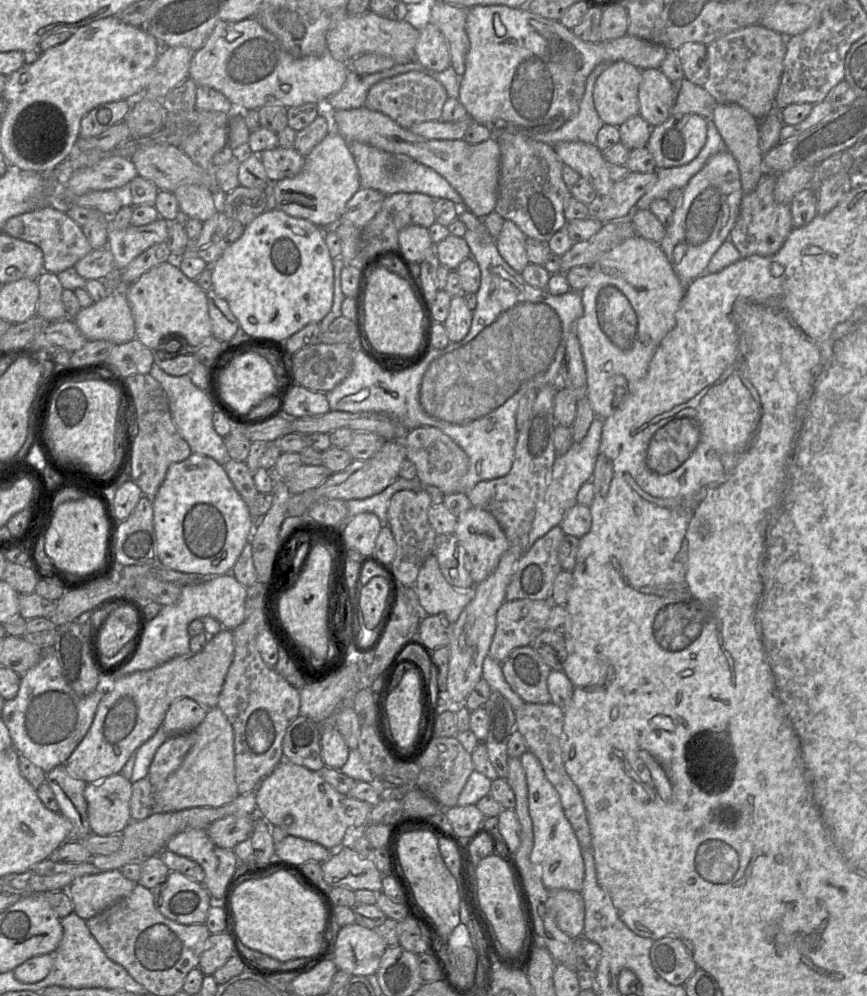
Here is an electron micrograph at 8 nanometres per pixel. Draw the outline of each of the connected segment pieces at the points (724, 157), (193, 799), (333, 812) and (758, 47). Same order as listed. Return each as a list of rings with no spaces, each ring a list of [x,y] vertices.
[[[728,150],[712,155],[683,188],[683,199],[673,209],[672,220],[665,225],[666,234],[659,244],[683,285],[688,286],[702,275],[712,256],[729,239],[739,216],[742,196],[738,164]]]
[[[219,707],[208,709],[205,719],[196,728],[195,733],[196,742],[180,767],[167,778],[162,789],[154,793],[154,812],[176,812],[194,807],[221,807],[239,796],[235,780],[234,731],[226,715]]]
[[[284,759],[256,788],[257,814],[269,825],[280,827],[287,835],[316,842],[329,850],[336,850],[352,835],[352,819],[344,811],[343,797],[319,773]]]
[[[760,24],[732,31],[707,45],[709,76],[703,87],[717,103],[735,103],[761,121],[775,107],[786,53],[786,37]]]

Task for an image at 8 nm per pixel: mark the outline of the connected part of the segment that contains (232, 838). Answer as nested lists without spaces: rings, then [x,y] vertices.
[[[229,815],[213,822],[207,828],[207,833],[217,846],[233,850],[252,834],[254,819],[255,815]]]

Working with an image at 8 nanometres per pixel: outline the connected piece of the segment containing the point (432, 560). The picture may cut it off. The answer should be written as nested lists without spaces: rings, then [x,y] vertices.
[[[434,554],[421,566],[414,588],[424,615],[445,614],[451,623],[456,622],[472,600],[467,592],[447,582]]]

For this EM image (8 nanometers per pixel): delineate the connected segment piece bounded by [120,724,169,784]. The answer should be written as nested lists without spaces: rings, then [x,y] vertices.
[[[162,724],[157,732],[130,756],[120,773],[132,784],[147,777],[156,751],[168,738]]]

